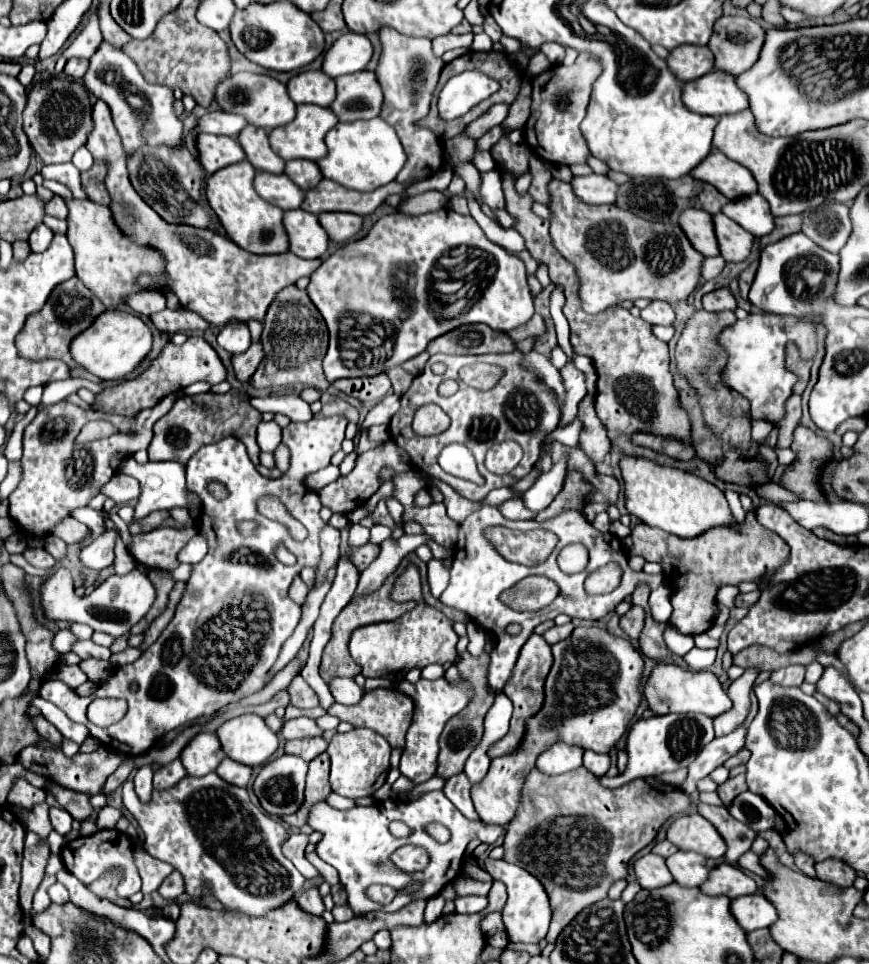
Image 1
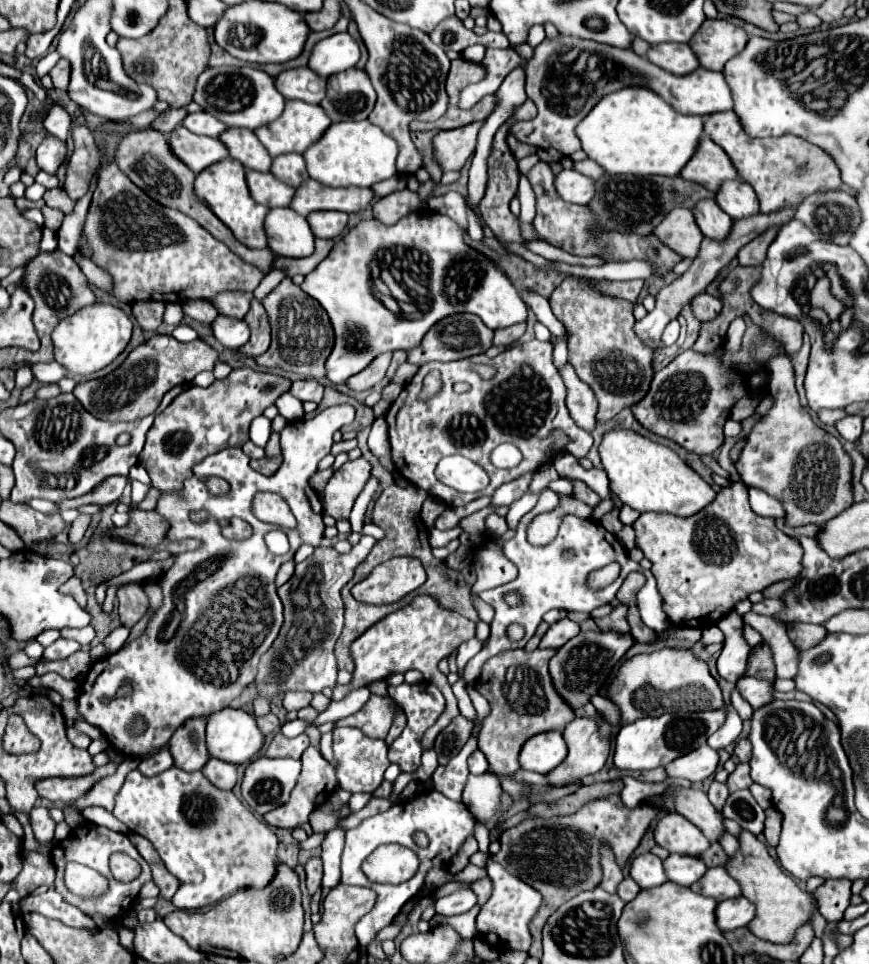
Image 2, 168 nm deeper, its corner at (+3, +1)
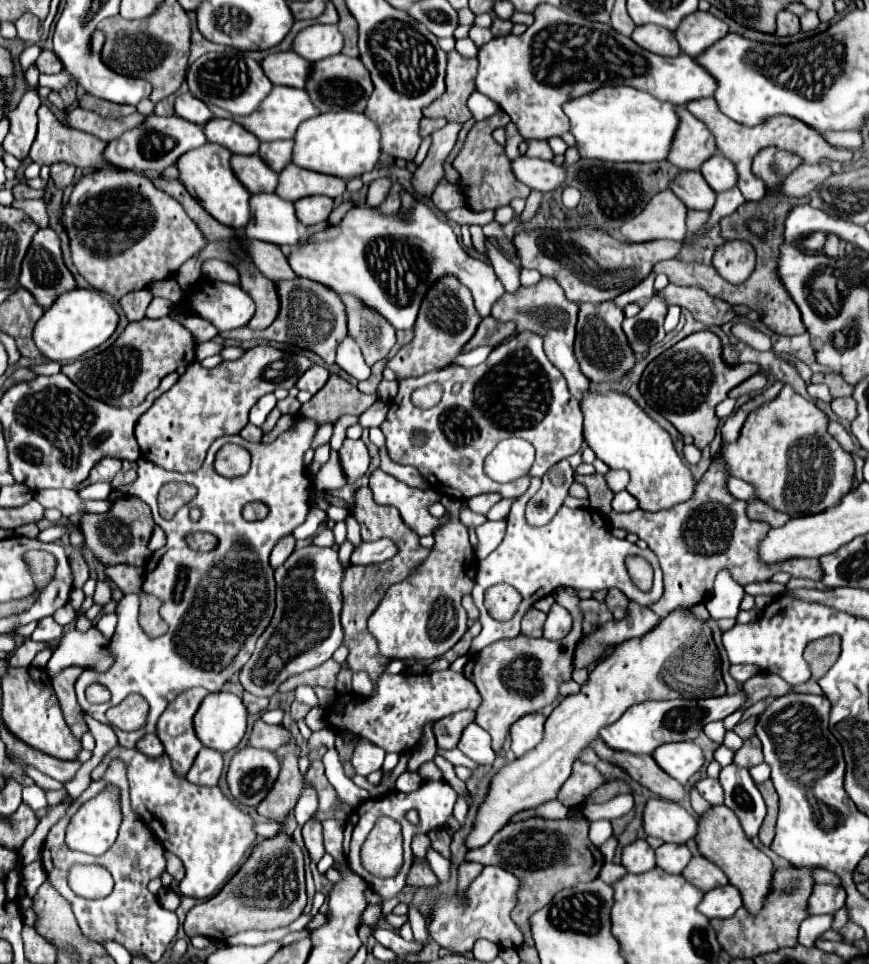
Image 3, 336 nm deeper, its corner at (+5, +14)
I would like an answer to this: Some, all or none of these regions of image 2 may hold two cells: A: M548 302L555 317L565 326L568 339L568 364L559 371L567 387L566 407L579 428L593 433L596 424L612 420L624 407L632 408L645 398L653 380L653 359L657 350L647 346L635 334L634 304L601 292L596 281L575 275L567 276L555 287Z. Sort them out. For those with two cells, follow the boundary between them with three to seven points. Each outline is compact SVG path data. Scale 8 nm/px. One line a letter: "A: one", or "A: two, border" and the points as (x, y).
A: two, border (568, 363), (573, 367), (576, 375), (593, 392), (597, 403), (595, 415), (597, 423)

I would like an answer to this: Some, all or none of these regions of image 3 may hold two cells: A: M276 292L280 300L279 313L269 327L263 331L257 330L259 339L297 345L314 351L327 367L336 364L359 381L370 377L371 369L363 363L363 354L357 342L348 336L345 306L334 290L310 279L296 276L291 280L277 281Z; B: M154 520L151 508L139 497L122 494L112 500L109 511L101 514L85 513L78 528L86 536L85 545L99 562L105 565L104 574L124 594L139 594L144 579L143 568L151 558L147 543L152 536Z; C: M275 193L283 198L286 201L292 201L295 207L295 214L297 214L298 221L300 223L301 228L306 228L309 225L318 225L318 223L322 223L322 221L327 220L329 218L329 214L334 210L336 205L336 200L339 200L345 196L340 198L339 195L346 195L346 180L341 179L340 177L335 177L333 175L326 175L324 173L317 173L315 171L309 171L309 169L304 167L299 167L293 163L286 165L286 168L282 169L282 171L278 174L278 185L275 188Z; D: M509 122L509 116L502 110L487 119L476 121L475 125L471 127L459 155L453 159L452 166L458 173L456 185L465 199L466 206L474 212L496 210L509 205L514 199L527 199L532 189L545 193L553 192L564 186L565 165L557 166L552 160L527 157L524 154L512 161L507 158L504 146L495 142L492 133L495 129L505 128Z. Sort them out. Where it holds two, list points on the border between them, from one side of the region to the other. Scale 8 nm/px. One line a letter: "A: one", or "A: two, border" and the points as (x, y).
A: two, border (348, 336), (339, 343), (335, 350), (335, 363)
B: two, border (106, 566), (108, 564), (126, 563), (142, 569)
C: two, border (335, 200), (325, 194), (311, 194), (298, 198), (293, 202)
D: two, border (510, 161), (510, 171), (512, 174), (531, 189)

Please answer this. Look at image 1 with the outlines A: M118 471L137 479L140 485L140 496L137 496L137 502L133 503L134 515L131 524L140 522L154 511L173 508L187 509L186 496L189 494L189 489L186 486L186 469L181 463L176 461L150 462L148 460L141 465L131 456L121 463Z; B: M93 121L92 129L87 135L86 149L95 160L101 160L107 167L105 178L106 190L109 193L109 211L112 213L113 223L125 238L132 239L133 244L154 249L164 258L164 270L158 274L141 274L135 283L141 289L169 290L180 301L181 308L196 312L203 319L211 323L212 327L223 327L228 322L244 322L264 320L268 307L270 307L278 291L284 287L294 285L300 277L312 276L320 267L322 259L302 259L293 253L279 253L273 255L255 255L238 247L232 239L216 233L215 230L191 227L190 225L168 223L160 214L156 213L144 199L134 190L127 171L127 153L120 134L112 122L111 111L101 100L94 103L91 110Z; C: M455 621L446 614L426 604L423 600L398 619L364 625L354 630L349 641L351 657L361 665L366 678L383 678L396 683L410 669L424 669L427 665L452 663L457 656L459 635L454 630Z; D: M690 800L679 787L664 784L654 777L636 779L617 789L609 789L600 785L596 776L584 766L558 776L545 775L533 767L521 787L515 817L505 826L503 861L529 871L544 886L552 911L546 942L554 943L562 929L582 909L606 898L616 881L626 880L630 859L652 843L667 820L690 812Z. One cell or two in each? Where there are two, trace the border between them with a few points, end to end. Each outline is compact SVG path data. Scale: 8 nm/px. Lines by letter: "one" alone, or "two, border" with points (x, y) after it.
A: one
B: one
C: one
D: one

